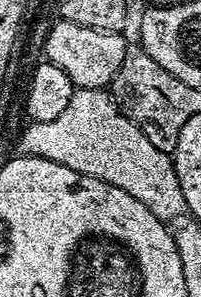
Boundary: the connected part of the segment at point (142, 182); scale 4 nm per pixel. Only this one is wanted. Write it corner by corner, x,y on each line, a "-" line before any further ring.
80,87
69,97
69,105
53,121
40,123
28,122
23,136
19,139
18,154
29,157
45,157
49,161
57,161
57,165
69,165
69,169
77,169
77,173
85,173
89,177
97,177
109,185
117,185
117,189
125,189
137,201
149,209
149,213
164,221
178,220
179,214
184,214
185,197
181,193
181,185
177,181
175,164
168,152
157,149
141,128
127,119
107,89
85,89

